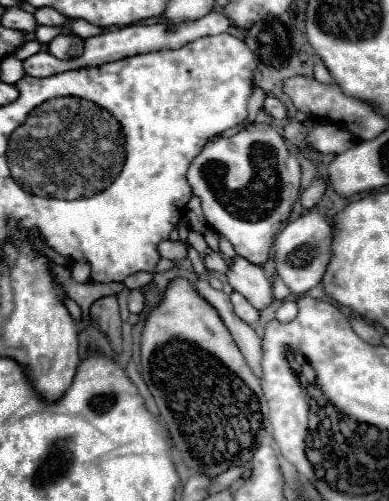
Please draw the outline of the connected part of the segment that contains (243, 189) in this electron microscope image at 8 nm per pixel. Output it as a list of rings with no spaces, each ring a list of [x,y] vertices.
[[[254,122],[234,136],[218,136],[208,142],[188,168],[188,182],[192,186],[192,194],[202,202],[202,212],[208,226],[218,236],[224,236],[242,258],[252,264],[264,264],[270,258],[274,236],[288,222],[292,206],[298,200],[300,164],[274,126]]]

